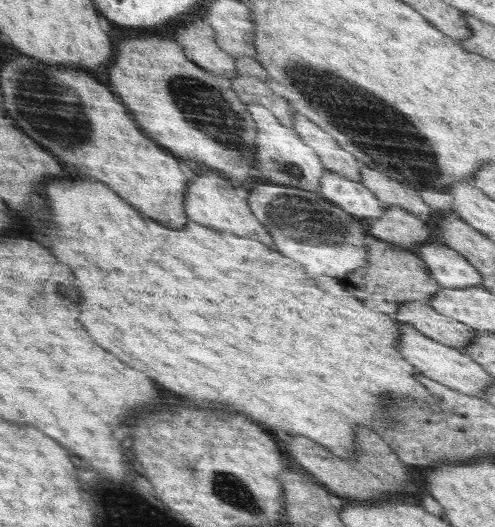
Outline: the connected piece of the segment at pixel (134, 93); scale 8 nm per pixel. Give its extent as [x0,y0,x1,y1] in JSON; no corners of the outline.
[108,36,256,184]

